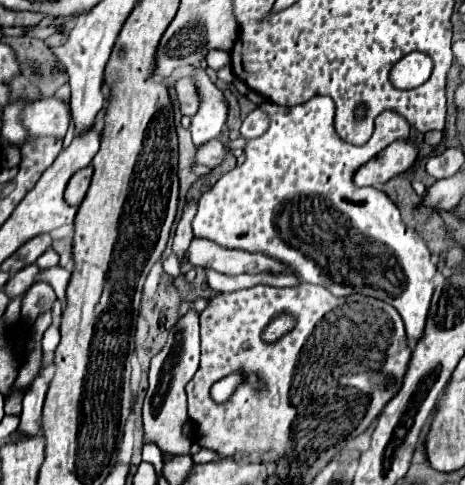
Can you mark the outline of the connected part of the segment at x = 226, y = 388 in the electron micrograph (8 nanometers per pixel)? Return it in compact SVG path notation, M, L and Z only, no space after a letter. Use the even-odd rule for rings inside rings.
M230 374L222 380L218 380L214 386L212 386L212 398L214 402L226 402L226 398L230 398L230 394L236 390L236 386L242 382L242 376L240 374Z

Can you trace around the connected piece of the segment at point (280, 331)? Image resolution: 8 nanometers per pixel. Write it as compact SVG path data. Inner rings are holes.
M282 312L274 320L268 322L266 330L262 332L262 340L264 342L278 342L278 338L286 336L290 330L294 330L294 326L296 326L296 318L290 312Z

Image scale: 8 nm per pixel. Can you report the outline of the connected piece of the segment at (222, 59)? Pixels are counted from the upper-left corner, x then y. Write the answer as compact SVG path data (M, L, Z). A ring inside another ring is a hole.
M212 50L208 52L208 66L218 72L222 66L228 66L230 64L230 54L228 52L222 52L222 50Z

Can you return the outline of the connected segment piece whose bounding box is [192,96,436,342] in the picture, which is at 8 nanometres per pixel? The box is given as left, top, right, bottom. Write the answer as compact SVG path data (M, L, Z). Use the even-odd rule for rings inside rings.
M318 96L292 108L284 108L274 102L264 102L260 108L270 116L268 132L260 138L248 140L244 148L246 162L224 174L214 188L202 194L198 214L192 220L194 236L212 240L224 248L270 254L272 258L288 264L302 282L320 284L334 296L358 292L388 302L402 316L408 338L418 342L428 318L436 262L432 262L426 242L416 230L402 222L400 210L384 192L376 188L358 188L352 180L354 172L386 146L398 138L410 136L408 122L398 118L394 112L386 112L382 114L382 120L376 120L370 142L364 146L350 146L348 142L342 142L334 130L334 102L328 96Z

